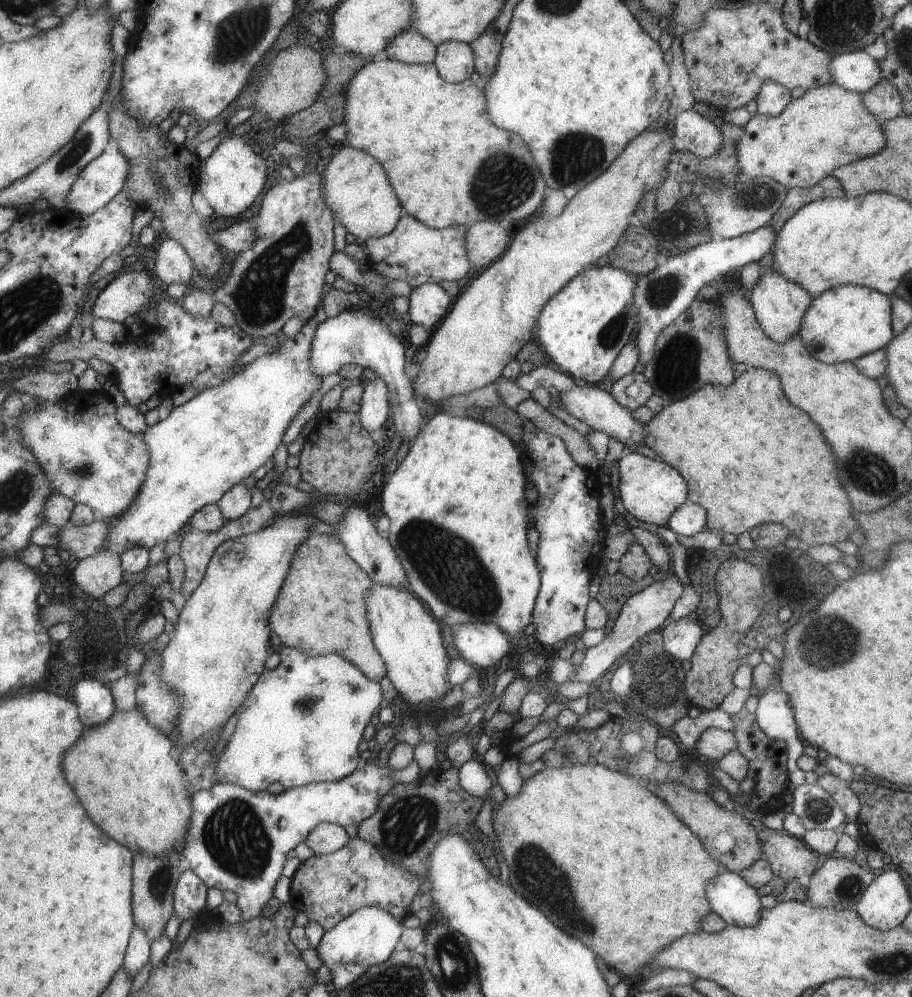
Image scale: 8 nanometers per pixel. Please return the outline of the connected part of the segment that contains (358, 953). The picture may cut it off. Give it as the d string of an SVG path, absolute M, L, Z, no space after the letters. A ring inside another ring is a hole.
M366 906L342 920L337 927L326 930L315 950L322 964L330 970L336 964L349 963L368 969L389 960L397 949L398 940L404 930L401 922L392 913L376 906Z

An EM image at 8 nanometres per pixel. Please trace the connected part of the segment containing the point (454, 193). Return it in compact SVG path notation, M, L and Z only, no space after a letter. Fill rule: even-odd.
M372 58L367 62L366 66L362 66L352 80L348 82L348 86L344 88L344 121L347 134L343 145L356 148L357 150L366 150L370 156L378 156L378 161L384 166L385 172L389 176L389 180L393 184L394 193L397 194L398 201L405 211L405 214L420 220L423 224L429 225L430 228L440 229L458 224L466 228L486 220L502 220L504 216L508 220L522 220L528 218L532 214L536 214L536 208L542 204L544 200L544 178L538 172L538 166L526 146L526 142L512 132L500 130L494 126L493 121L489 118L488 101L486 100L485 90L480 83L474 83L467 79L460 83L448 83L444 81L437 72L437 66L433 63L404 63L387 60L375 61Z

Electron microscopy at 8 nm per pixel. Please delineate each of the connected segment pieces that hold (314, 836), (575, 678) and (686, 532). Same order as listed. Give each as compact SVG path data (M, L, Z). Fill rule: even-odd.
M322 822L310 832L305 843L314 852L314 855L326 855L346 847L349 841L350 838L344 827L330 822Z
M670 574L666 578L657 577L648 588L628 598L618 619L613 623L610 633L598 646L589 648L585 652L586 656L581 665L576 666L570 660L562 660L558 654L555 655L550 670L548 670L549 679L555 682L557 687L562 686L564 682L586 682L586 684L593 685L598 683L600 678L612 669L618 656L630 651L637 645L637 641L641 637L662 629L662 624L668 620L668 616L682 596L682 592L683 585L675 574Z
M687 501L670 516L665 527L683 537L699 534L706 527L706 510L696 503Z

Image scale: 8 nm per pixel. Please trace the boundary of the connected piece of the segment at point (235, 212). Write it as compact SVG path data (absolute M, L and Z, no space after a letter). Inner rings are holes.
M244 137L223 139L206 160L201 160L198 172L197 189L204 194L214 213L222 218L236 218L254 204L258 194L264 188L266 166L264 160L254 154Z

